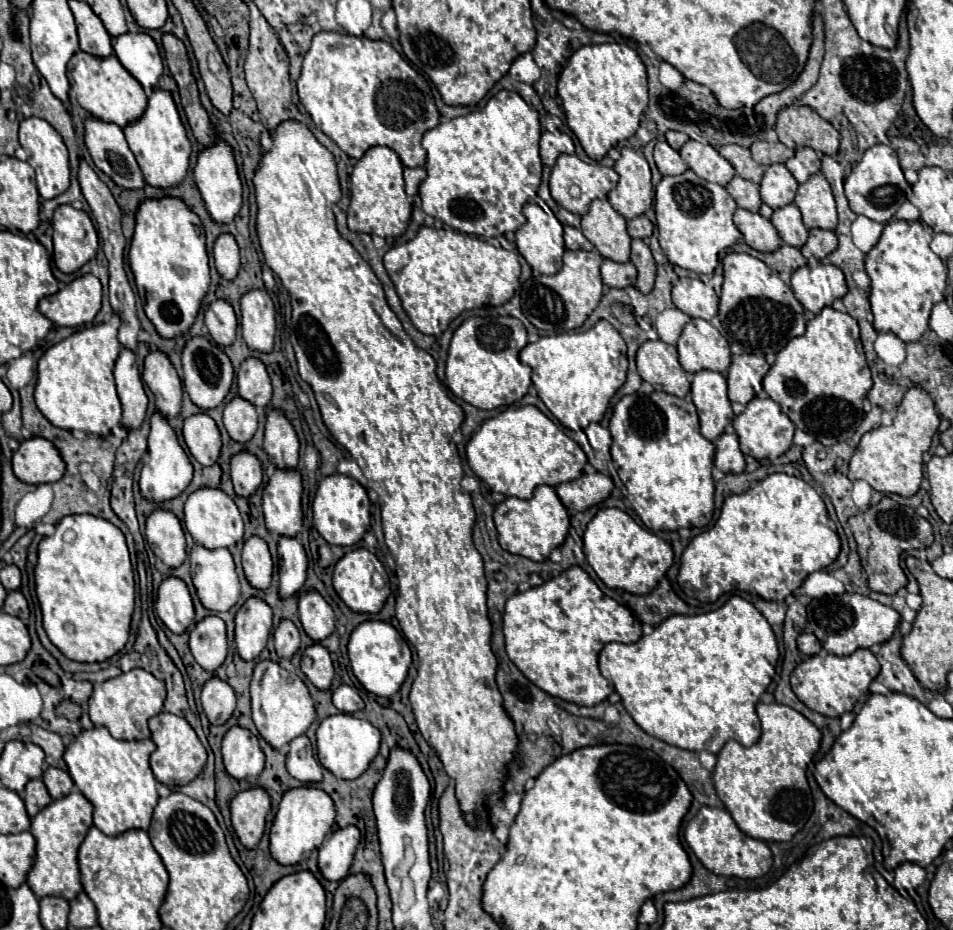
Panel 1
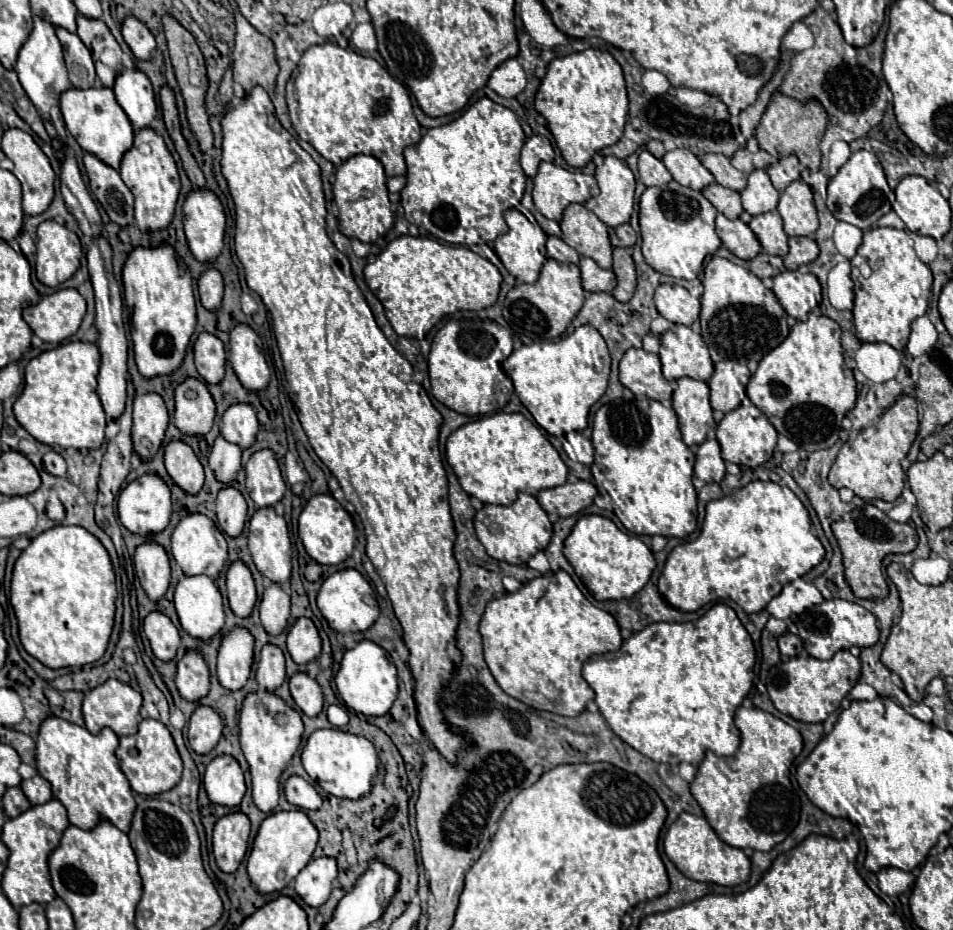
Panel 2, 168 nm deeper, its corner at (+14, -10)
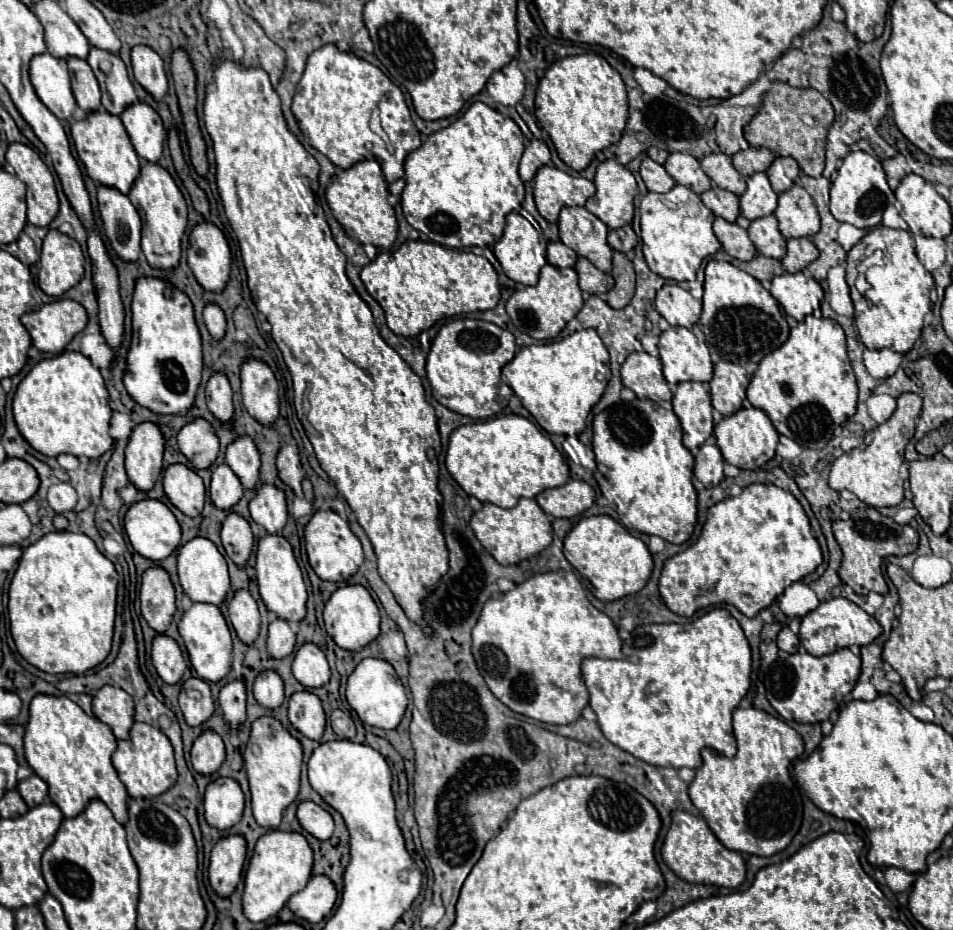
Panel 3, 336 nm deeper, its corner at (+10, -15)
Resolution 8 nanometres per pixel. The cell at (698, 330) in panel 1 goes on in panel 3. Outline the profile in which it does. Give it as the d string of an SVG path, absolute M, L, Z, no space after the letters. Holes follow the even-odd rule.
M670 327L660 335L658 349L664 377L670 385L678 385L682 381L708 383L712 379L710 351L690 329Z

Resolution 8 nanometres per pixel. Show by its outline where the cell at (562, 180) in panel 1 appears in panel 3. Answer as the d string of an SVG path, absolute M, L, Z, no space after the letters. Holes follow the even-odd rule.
M544 165L538 169L534 179L534 201L538 213L550 221L558 221L558 213L562 207L576 207L584 205L596 193L592 181L581 176L572 176L554 165Z

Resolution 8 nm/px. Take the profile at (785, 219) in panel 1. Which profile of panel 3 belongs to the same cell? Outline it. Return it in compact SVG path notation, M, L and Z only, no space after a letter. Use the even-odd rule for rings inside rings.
M774 215L752 221L748 233L758 253L772 259L782 259L786 255L786 239L778 231L778 219Z

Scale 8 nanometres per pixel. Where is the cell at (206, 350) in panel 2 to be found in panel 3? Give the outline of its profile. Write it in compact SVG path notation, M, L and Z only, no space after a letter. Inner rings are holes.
M214 371L206 385L206 403L208 409L220 419L220 421L232 421L234 407L232 407L232 389L230 381L224 373Z

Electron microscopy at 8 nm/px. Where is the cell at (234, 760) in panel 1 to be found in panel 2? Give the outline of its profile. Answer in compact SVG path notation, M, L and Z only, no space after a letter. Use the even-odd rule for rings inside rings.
M216 756L204 772L204 790L212 804L234 808L246 792L244 772L232 756Z

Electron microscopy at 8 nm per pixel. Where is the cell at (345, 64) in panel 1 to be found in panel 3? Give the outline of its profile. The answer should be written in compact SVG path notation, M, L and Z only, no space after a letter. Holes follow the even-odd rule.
M326 45L326 47L320 47L318 51L314 51L308 57L306 71L304 71L295 93L291 110L294 113L294 119L298 121L298 127L300 127L302 135L304 135L304 141L308 145L312 145L314 149L318 149L322 155L326 155L336 167L348 169L358 161L374 157L380 163L382 173L384 173L388 183L404 177L404 159L410 151L420 147L422 139L420 139L420 131L416 129L416 125L410 117L410 109L406 105L404 93L378 67L374 67L368 61L356 57L351 50L340 51L336 45Z

